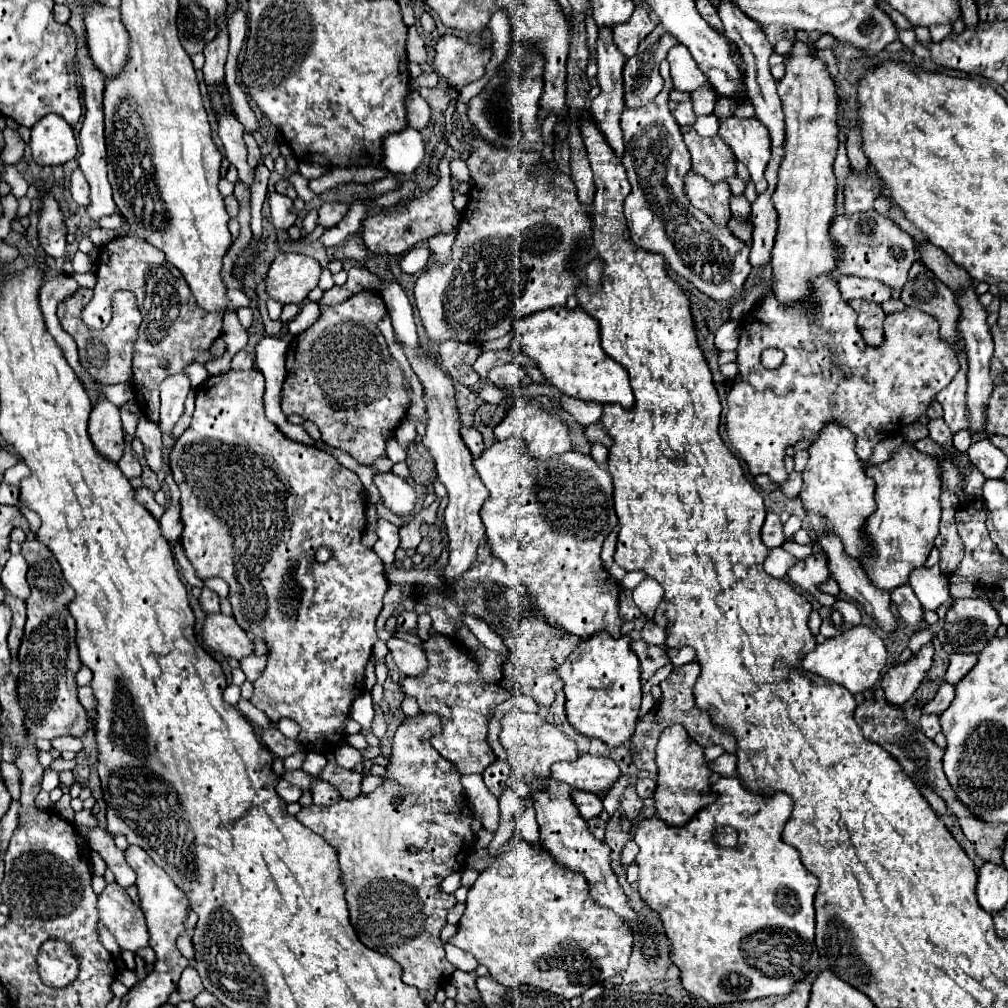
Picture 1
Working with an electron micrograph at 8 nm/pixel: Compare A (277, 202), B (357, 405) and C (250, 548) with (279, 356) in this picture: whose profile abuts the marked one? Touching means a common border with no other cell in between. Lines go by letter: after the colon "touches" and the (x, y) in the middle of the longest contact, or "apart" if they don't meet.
A: apart
B: touches (283, 380)
C: touches (270, 419)

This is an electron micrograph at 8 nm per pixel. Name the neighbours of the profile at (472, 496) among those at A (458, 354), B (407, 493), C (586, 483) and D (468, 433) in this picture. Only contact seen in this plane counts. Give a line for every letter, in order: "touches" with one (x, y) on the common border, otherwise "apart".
A: touches (443, 371)
B: apart
C: touches (485, 498)
D: touches (465, 442)

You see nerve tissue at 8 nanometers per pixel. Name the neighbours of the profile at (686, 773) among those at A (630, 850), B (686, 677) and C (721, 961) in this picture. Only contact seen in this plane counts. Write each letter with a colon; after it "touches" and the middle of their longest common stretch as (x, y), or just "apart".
A: apart
B: touches (661, 734)
C: touches (694, 815)

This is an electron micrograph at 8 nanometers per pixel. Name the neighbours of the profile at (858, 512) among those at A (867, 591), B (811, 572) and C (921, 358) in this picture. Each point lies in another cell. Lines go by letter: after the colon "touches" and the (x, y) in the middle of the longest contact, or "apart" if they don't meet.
A: touches (841, 542)
B: apart
C: touches (853, 433)

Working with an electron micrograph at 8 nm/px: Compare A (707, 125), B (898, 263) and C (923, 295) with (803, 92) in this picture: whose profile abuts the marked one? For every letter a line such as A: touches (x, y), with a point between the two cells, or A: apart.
A: apart
B: touches (839, 243)
C: apart

